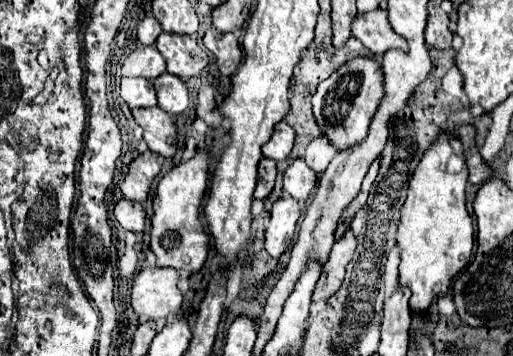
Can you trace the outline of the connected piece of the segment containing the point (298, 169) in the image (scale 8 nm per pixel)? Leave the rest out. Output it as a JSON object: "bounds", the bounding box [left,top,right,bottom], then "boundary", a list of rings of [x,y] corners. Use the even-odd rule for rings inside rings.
{"bounds":[283,158,317,202],"boundary":[[[297,158],[285,170],[283,176],[283,190],[291,194],[295,200],[305,202],[317,184],[317,174],[307,166],[305,160]]]}

